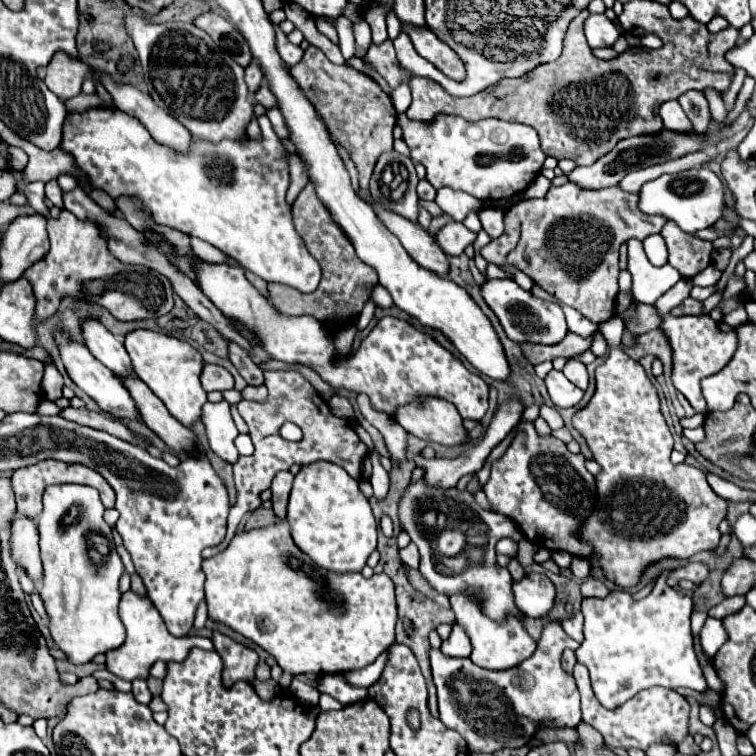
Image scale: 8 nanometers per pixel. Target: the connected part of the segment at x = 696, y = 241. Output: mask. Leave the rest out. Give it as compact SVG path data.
M668 221L660 235L668 247L668 263L682 273L684 279L692 279L698 271L706 269L712 263L714 245L696 235L682 231L674 221Z

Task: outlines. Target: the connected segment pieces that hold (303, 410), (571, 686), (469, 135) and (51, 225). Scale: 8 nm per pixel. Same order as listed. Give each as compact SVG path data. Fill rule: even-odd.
M294 367L280 369L280 371L266 369L264 371L264 385L268 387L266 401L260 401L260 403L258 401L240 401L238 403L238 411L250 427L250 439L254 443L254 453L250 457L240 457L238 463L234 465L234 481L236 481L238 501L230 509L230 515L228 515L228 533L220 545L208 547L202 551L204 559L214 557L216 553L220 553L228 547L230 539L234 537L234 533L238 529L240 519L248 511L254 511L262 505L260 493L270 489L270 483L278 471L290 469L294 463L310 465L316 461L330 461L330 463L340 465L354 479L360 479L360 475L362 475L360 461L366 455L368 447L360 441L360 437L356 435L356 431L352 429L352 425L348 421L332 415L326 401L314 391L314 387L302 377L300 371L296 371ZM286 421L292 421L302 429L302 433L304 433L302 441L290 443L290 441L284 441L280 437L278 431Z
M550 621L542 629L542 637L538 641L538 647L532 657L522 661L520 665L504 671L490 671L474 665L470 659L458 659L458 657L448 657L440 649L430 647L430 667L432 667L432 677L438 689L438 707L440 707L440 721L458 731L464 741L468 743L468 749L472 753L494 753L498 749L516 749L526 745L540 727L570 727L576 729L578 723L582 721L580 717L580 695L578 687L568 675L562 665L560 665L560 653L564 649L578 649L580 643L570 639L560 621Z
M400 115L398 125L410 147L410 159L426 167L426 179L434 189L458 189L480 201L502 201L526 191L526 187L538 177L546 159L540 149L538 133L520 123L500 119L470 123L462 117L442 115L436 117L432 125L426 125Z
M62 209L58 219L48 219L48 235L52 245L48 255L24 273L24 277L34 285L36 319L48 319L54 315L60 299L70 293L106 307L120 321L138 321L148 317L158 319L172 311L174 291L170 281L158 271L118 261L108 251L108 243L102 237L98 223L88 219L80 221L76 215Z

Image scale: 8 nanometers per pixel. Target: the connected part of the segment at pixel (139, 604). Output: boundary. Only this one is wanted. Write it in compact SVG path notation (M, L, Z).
M128 591L122 595L120 599L120 621L126 627L126 641L122 647L114 649L114 653L106 655L106 667L108 671L112 671L114 675L126 679L126 681L134 681L134 679L148 679L150 677L150 667L162 659L162 661L184 661L188 657L188 651L192 647L200 647L200 649L212 649L212 641L208 637L174 637L168 633L160 613L154 609L152 601L148 601L146 597L138 597L136 593Z

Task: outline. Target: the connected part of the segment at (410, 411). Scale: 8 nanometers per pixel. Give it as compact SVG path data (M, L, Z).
M422 397L410 405L396 409L394 419L418 439L434 441L446 447L464 445L464 427L462 419L454 405L440 397Z

